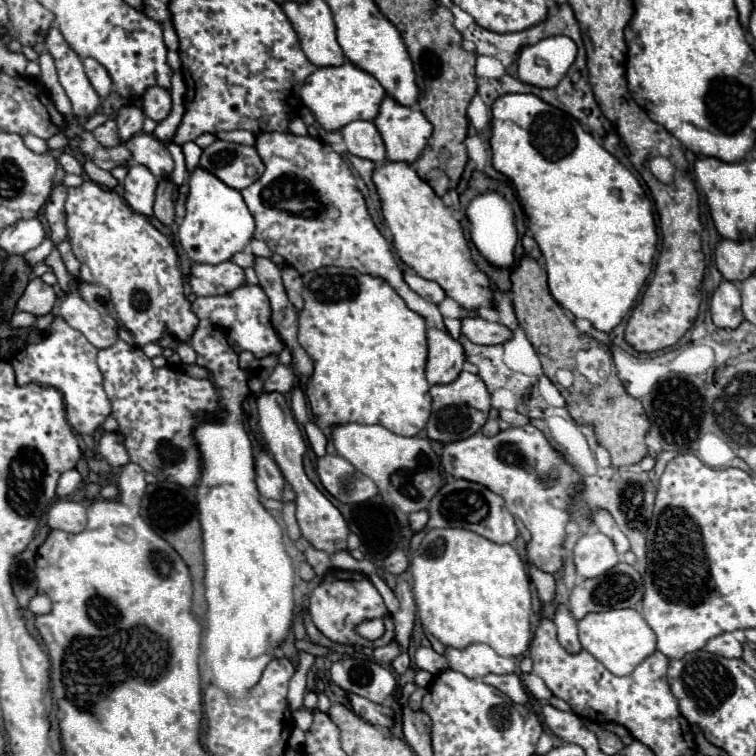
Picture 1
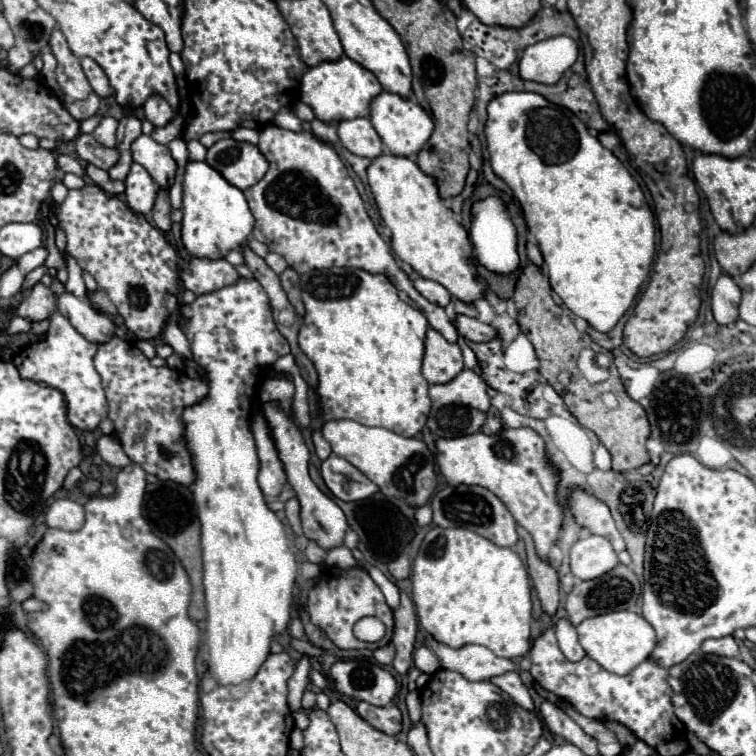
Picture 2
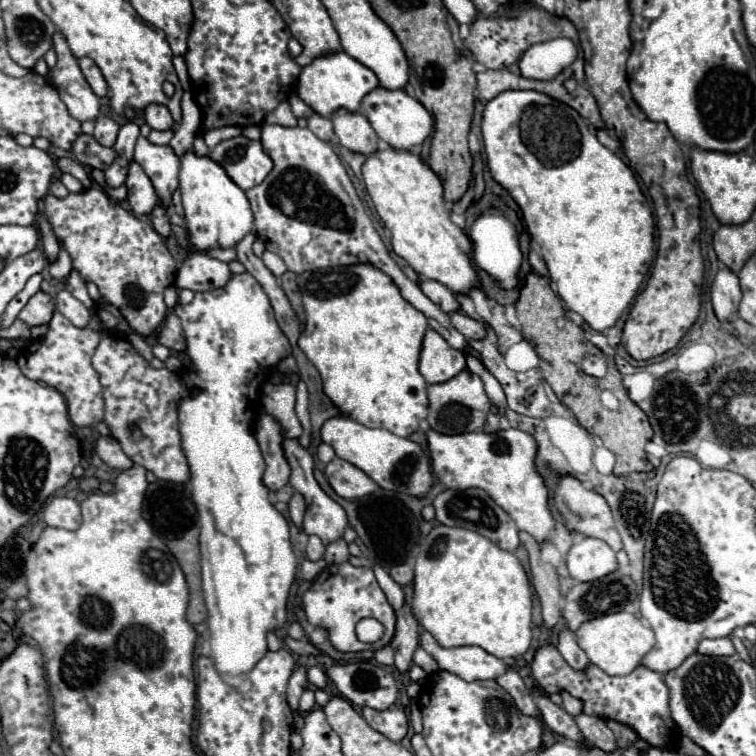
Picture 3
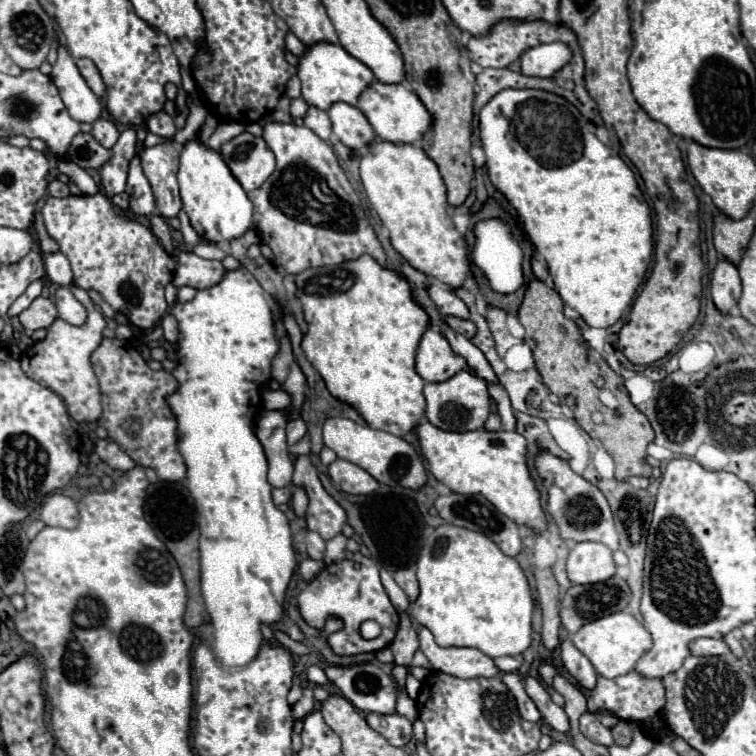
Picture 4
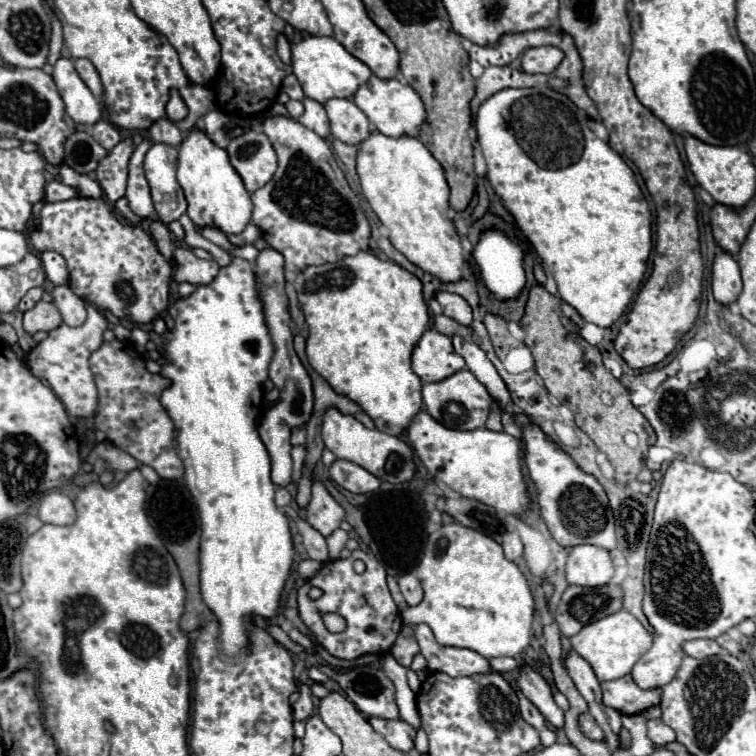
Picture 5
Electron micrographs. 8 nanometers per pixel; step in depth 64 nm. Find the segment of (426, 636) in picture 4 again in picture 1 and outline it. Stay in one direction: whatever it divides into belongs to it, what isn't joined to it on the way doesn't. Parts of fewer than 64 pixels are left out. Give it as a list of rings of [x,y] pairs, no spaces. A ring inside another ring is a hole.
[[[470,644],[464,650],[448,648],[446,660],[452,670],[466,674],[468,678],[482,678],[486,674],[514,674],[516,664],[512,658],[498,656],[488,644]]]

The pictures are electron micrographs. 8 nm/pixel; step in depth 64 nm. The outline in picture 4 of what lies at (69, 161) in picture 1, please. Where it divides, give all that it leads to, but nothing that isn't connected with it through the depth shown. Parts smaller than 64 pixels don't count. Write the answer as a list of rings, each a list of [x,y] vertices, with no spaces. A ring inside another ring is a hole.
[[[60,160],[58,170],[62,174],[66,174],[72,182],[76,182],[76,186],[82,190],[82,194],[96,194],[98,192],[98,186],[92,180],[92,176],[84,168],[80,168],[78,164],[72,164],[70,160]]]

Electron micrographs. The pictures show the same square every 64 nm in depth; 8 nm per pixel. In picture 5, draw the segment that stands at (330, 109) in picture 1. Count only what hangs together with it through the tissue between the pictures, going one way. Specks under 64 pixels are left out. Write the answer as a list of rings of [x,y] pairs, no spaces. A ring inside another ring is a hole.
[[[300,32],[292,42],[292,70],[302,84],[304,96],[316,100],[318,104],[326,104],[332,98],[352,100],[356,90],[372,76],[370,68],[358,58],[354,58],[338,40],[308,34],[300,36]]]

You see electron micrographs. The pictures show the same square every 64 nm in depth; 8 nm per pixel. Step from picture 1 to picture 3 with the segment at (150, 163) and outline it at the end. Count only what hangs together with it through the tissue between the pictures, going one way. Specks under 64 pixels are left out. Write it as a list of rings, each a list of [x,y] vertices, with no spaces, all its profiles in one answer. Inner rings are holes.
[[[140,136],[134,150],[134,162],[138,162],[152,180],[164,208],[170,208],[170,196],[178,188],[180,170],[180,158],[174,154],[174,150],[170,146],[152,144],[148,138]]]

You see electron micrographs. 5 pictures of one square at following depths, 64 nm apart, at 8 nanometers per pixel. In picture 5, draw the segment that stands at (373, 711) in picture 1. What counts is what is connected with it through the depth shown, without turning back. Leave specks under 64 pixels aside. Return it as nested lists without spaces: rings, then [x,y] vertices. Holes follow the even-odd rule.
[[[370,718],[368,720],[370,726],[382,734],[388,744],[396,750],[402,750],[402,752],[408,752],[412,746],[414,746],[414,736],[416,736],[416,730],[404,722],[404,720],[384,720],[384,718]]]

